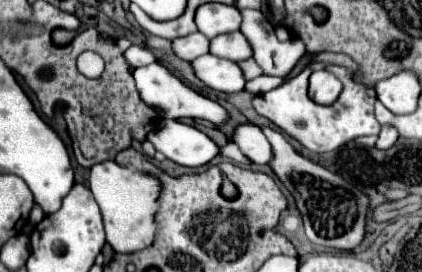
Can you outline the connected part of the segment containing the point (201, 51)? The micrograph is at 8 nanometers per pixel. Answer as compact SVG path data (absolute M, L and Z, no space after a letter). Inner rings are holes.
M192 33L186 37L178 37L172 41L174 53L184 61L194 61L200 55L206 55L210 51L210 39L202 33Z

